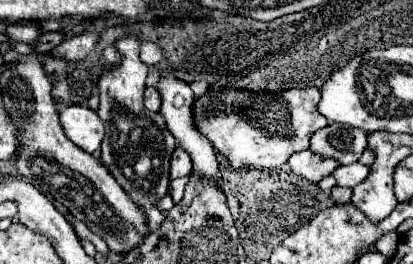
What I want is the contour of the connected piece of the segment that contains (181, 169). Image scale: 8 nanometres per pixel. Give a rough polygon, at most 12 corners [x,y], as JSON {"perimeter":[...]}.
{"perimeter":[[183,148],[171,158],[171,178],[191,174],[191,158]]}

